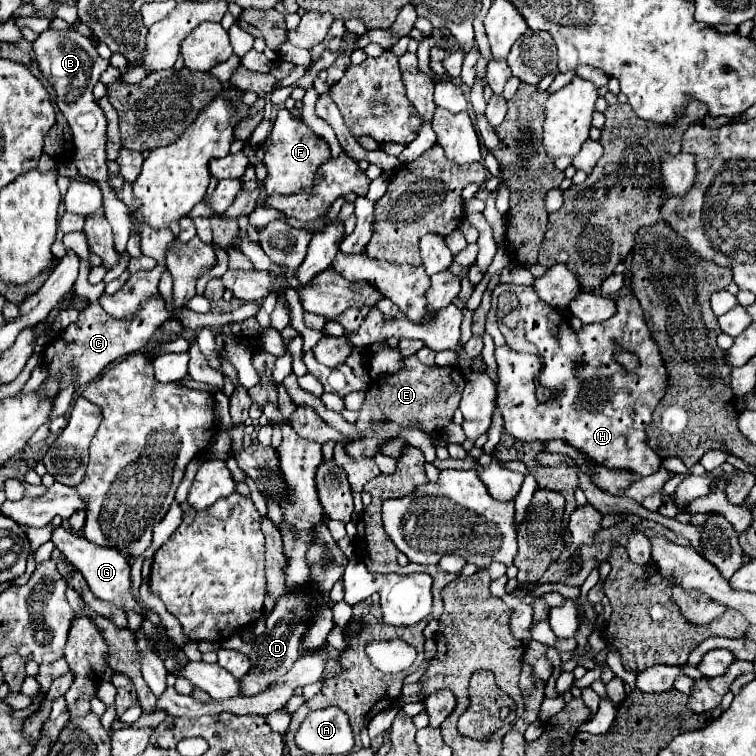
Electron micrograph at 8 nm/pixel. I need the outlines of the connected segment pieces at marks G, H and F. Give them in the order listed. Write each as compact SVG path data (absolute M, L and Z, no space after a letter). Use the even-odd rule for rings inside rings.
M62 526L58 530L54 530L52 542L78 568L78 572L84 576L84 580L90 586L90 590L94 592L94 596L98 596L100 600L110 600L118 608L128 606L134 612L138 612L136 602L132 600L132 594L128 590L128 586L130 586L130 564L114 548L102 548L102 546L88 542L86 538L76 538L70 532L66 532Z
M498 284L494 288L492 308L486 316L486 332L496 344L497 402L506 432L518 440L564 440L582 450L596 464L612 470L628 470L634 482L658 472L662 458L644 442L644 426L652 420L652 412L666 392L668 372L664 360L660 360L650 330L646 330L640 302L634 296L620 296L616 300L618 310L608 322L586 324L576 332L564 320L560 310L544 304L536 296L532 286L510 284L510 290L518 296L518 308L510 310L502 318L502 324L516 326L516 322L524 322L526 338L536 344L542 360L542 370L538 372L536 358L512 350L498 330L496 300L504 290L508 290L508 284ZM618 348L636 354L640 366L634 370L620 366L614 358ZM584 376L586 384L590 382L590 392L580 392L580 388L584 388ZM536 378L542 386L554 390L546 403L539 403L536 399ZM546 404L554 404L554 408L548 408Z
M282 108L276 116L274 128L270 132L270 140L266 144L264 152L264 164L268 170L268 176L264 180L264 188L268 194L278 192L278 194L296 194L302 190L310 190L314 184L314 174L318 166L328 160L330 148L328 144L316 136L300 118L292 116L290 110Z

